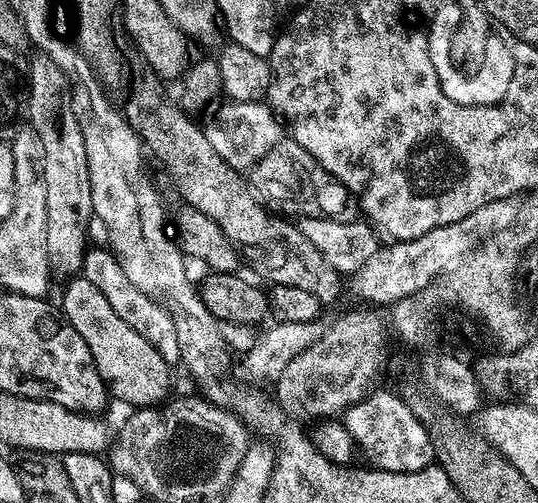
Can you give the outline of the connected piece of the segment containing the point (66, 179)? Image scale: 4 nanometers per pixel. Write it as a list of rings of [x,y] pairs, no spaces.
[[[43,53],[38,57],[40,59],[34,60],[32,58],[29,63],[29,115],[31,111],[31,127],[35,130],[36,137],[39,138],[40,149],[43,150],[43,176],[41,176],[41,182],[45,189],[45,217],[47,218],[47,224],[45,225],[45,249],[49,257],[49,265],[56,276],[67,275],[66,277],[75,277],[83,270],[83,258],[89,246],[87,230],[90,229],[91,223],[93,224],[93,193],[91,192],[91,182],[89,181],[89,165],[85,157],[85,137],[81,137],[81,125],[77,125],[77,117],[71,108],[71,81],[68,72],[60,69],[47,54]]]

